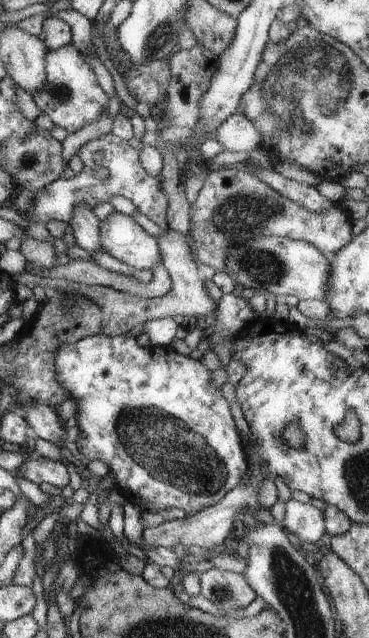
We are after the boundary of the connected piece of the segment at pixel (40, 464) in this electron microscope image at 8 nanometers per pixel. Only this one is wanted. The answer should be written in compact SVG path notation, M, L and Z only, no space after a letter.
M35 453L29 455L31 457L27 458L16 471L19 477L39 485L46 482L57 487L59 491L70 483L67 468L61 462L47 460Z

